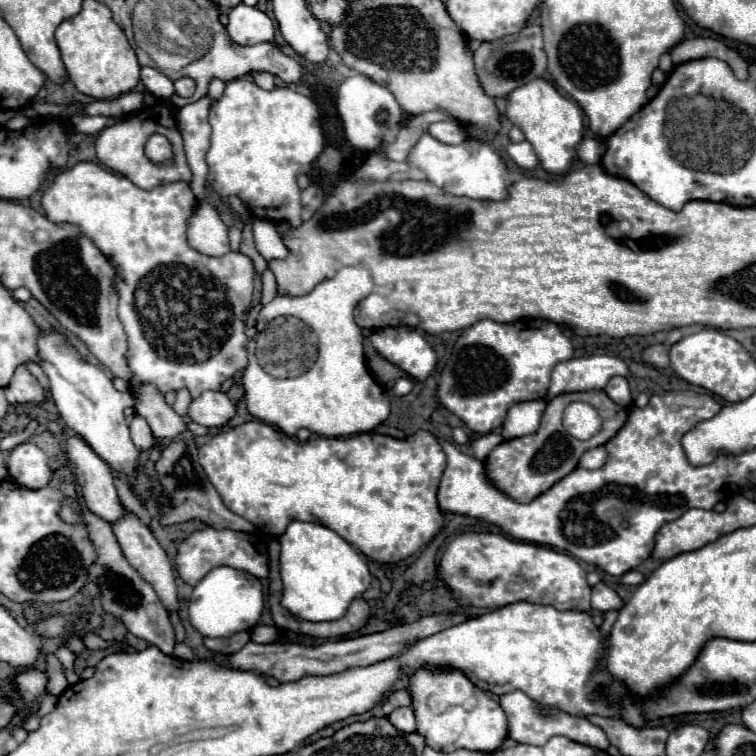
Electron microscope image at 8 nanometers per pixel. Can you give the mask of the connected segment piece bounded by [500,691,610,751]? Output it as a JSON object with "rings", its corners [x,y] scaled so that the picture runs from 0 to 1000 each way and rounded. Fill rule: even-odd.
{"rings":[[[677,914],[677,917],[664,919],[661,933],[664,933],[664,938],[672,948],[672,975],[685,980],[685,983],[720,985],[728,975],[746,972],[746,975],[754,975],[765,983],[772,983],[772,985],[780,985],[780,988],[788,988],[788,991],[796,991],[796,993],[807,985],[802,970],[794,962],[775,954],[772,948],[759,948],[759,946],[751,946],[751,943],[730,938],[730,935],[722,935],[722,943],[720,943],[720,938],[712,930],[706,930],[698,919],[693,919],[690,914]]]}

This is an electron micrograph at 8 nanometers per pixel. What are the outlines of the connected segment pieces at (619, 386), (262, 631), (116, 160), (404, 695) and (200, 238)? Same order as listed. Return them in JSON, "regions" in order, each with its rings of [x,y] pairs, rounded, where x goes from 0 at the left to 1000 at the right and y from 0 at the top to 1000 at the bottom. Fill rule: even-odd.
{"regions":[[[[810,499],[807,507],[802,509],[802,520],[807,522],[807,528],[812,528],[812,533],[831,538],[836,533],[833,528],[833,509],[828,504],[828,499]]],[[[341,827],[331,835],[331,843],[336,851],[362,851],[368,845],[368,832],[365,829],[352,829]]],[[[185,144],[175,155],[164,157],[161,163],[153,163],[153,165],[135,171],[130,184],[127,184],[127,208],[132,210],[135,218],[140,218],[151,229],[169,234],[177,245],[183,245],[190,253],[198,253],[198,250],[212,247],[212,245],[225,245],[225,242],[233,242],[233,239],[251,242],[254,229],[246,218],[241,181],[235,181],[230,147],[233,144]],[[201,176],[214,176],[230,189],[230,218],[233,221],[201,221],[201,216],[193,210],[190,189]]],[[[537,911],[519,914],[519,917],[513,917],[513,922],[505,927],[505,940],[508,940],[508,946],[516,946],[524,935],[534,935],[534,933],[542,933],[542,917],[540,917]]],[[[262,266],[249,295],[249,321],[270,337],[296,337],[304,332],[299,300],[275,266]]]]}

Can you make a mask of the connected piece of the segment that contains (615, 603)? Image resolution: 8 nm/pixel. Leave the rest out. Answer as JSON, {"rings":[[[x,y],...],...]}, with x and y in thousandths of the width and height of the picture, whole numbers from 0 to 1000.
{"rings":[[[791,771],[783,776],[783,806],[802,811],[802,808],[817,808],[823,806],[823,800],[825,800],[825,792],[810,776],[799,771]]]}

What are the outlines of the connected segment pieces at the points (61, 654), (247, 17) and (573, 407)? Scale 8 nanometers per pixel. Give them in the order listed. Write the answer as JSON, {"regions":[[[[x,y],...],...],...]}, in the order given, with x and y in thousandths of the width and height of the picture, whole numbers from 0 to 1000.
{"regions":[[[[82,853],[82,856],[77,856],[74,869],[77,869],[77,874],[82,877],[82,882],[87,885],[85,890],[87,890],[90,903],[93,903],[93,906],[98,906],[98,903],[103,901],[103,896],[101,896],[101,890],[98,890],[98,864],[95,864],[87,853]]],[[[323,4],[304,12],[299,38],[304,52],[315,60],[341,60],[349,54],[360,54],[362,49],[360,25],[339,9],[328,9]]],[[[770,530],[754,533],[743,552],[743,562],[759,581],[780,581],[786,573],[791,573],[794,560],[791,544]]]]}

